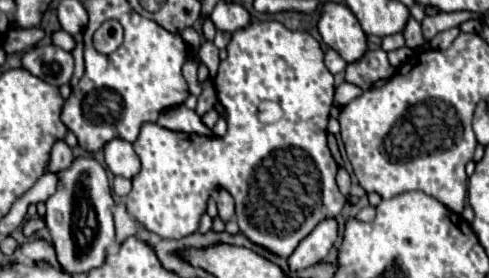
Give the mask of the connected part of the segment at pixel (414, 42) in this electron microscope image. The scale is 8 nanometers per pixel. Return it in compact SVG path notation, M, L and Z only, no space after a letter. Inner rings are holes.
M410 18L408 26L406 26L406 30L404 30L402 34L404 34L404 38L406 38L406 46L408 46L408 48L416 50L416 48L424 46L424 36L422 36L422 28L420 28L420 24L418 24L418 22L414 20L414 18Z

